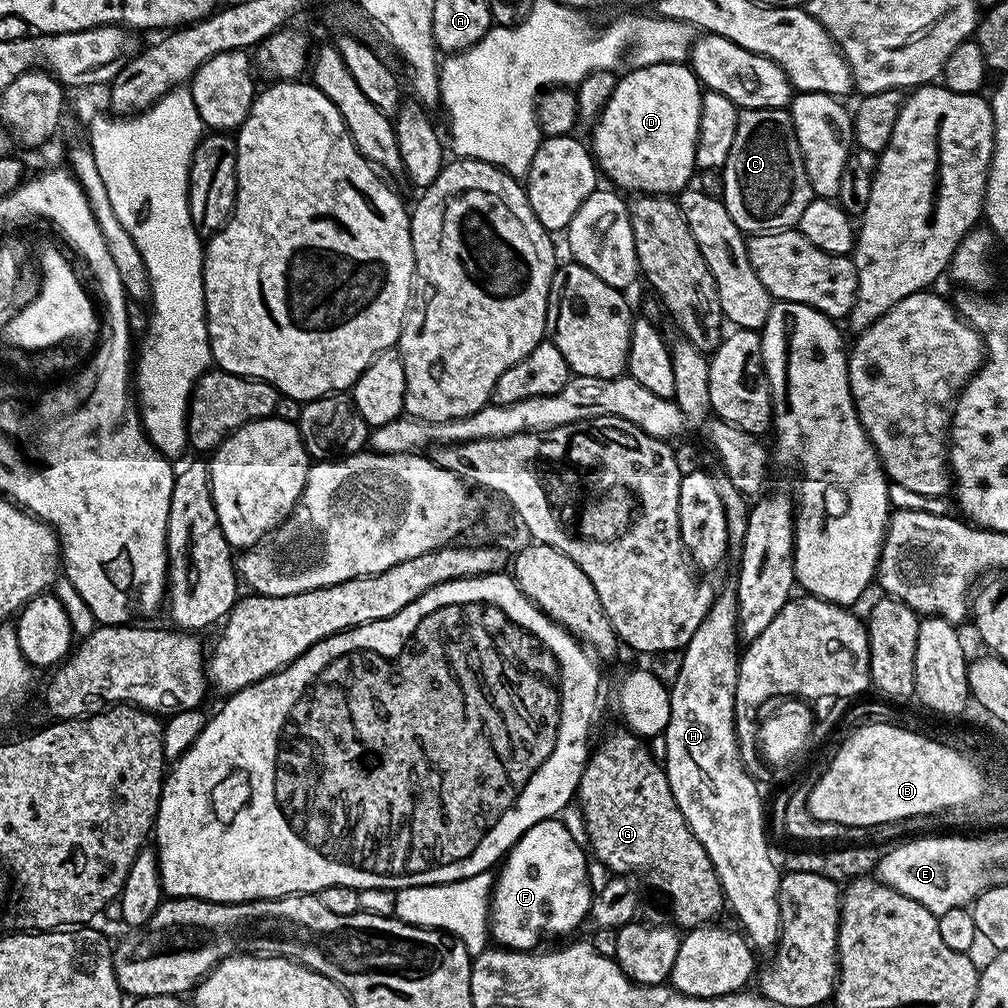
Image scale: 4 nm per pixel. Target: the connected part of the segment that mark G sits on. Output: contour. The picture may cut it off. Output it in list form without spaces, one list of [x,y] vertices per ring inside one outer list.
[[[631,731],[616,732],[604,740],[600,749],[593,751],[584,763],[582,778],[576,788],[575,799],[580,800],[578,811],[584,820],[586,844],[591,855],[601,860],[609,873],[641,874],[653,872],[656,884],[664,891],[668,899],[668,912],[672,915],[671,923],[677,929],[698,928],[717,919],[720,911],[725,911],[724,891],[720,889],[720,879],[716,876],[714,866],[698,838],[690,830],[682,810],[674,802],[668,776],[664,765],[653,756],[649,745]]]

